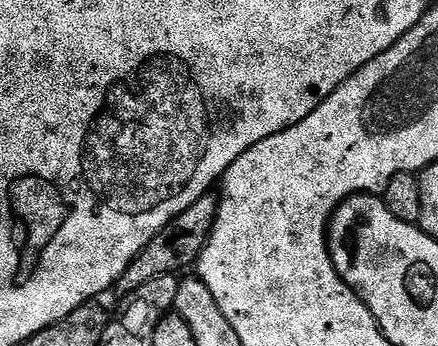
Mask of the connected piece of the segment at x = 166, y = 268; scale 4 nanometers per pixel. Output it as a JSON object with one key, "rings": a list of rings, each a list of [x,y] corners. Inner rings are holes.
{"rings":[[[213,193],[204,195],[196,204],[189,206],[179,218],[174,218],[155,236],[149,244],[142,249],[134,258],[134,263],[119,276],[116,283],[116,290],[122,296],[129,296],[136,292],[136,288],[144,288],[148,280],[168,276],[169,274],[178,276],[195,265],[202,250],[208,244],[210,233],[214,227],[214,221],[218,215],[218,198]]]}

